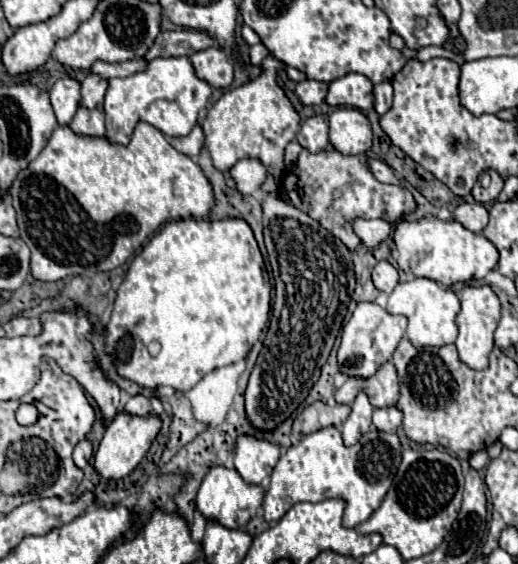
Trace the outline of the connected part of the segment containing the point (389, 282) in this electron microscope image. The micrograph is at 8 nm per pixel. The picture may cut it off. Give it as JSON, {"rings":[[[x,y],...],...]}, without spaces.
{"rings":[[[380,261],[372,271],[372,281],[378,291],[392,293],[398,283],[398,271],[388,261]]]}

